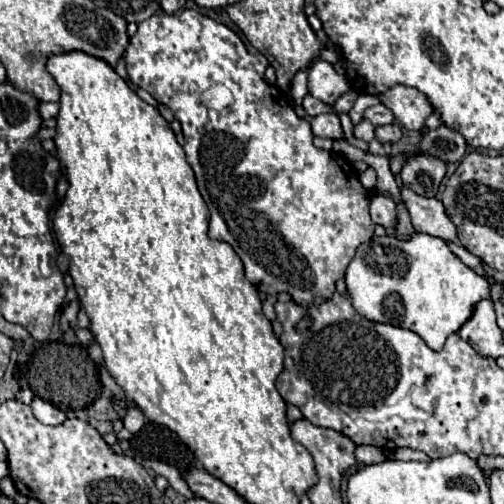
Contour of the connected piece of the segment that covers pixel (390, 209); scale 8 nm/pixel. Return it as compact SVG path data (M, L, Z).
M384 194L374 196L372 202L370 202L370 218L376 224L390 230L392 224L396 222L396 202L390 196L384 196Z

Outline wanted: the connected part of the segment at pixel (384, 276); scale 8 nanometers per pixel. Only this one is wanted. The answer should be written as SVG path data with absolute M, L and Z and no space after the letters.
M414 234L410 240L398 240L394 236L374 236L370 242L362 244L356 250L356 256L346 268L346 280L352 294L352 304L362 316L374 322L388 322L392 326L412 330L436 352L442 350L450 334L462 328L462 322L470 318L474 306L482 302L482 298L490 296L488 280L464 266L462 260L450 252L442 238L434 238L428 234Z

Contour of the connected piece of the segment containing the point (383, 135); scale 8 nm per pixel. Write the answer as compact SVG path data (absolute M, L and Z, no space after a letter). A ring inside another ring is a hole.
M388 124L388 126L378 126L376 128L376 138L380 142L398 142L402 138L400 124Z

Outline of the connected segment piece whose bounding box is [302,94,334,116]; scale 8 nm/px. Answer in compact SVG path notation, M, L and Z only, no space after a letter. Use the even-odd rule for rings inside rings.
M306 94L306 98L304 98L304 110L306 110L306 114L310 114L310 116L318 116L318 114L322 114L322 112L334 112L334 108L332 106L328 106L328 104L324 104L324 102L320 102L320 100L316 100L316 98L312 98L310 94Z

